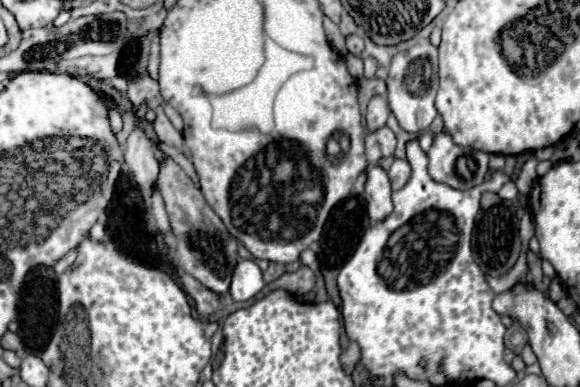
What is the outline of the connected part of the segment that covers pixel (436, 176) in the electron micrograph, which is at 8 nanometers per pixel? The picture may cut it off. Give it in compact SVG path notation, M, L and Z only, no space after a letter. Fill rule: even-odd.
M444 132L436 134L436 140L428 150L428 158L430 158L428 172L430 172L432 180L446 184L450 188L458 188L458 190L466 190L466 188L474 188L474 186L482 184L486 178L486 172L488 172L488 154L486 152L478 150L478 160L472 160L472 152L454 144L452 136L444 134ZM460 156L466 156L466 162L456 162Z

